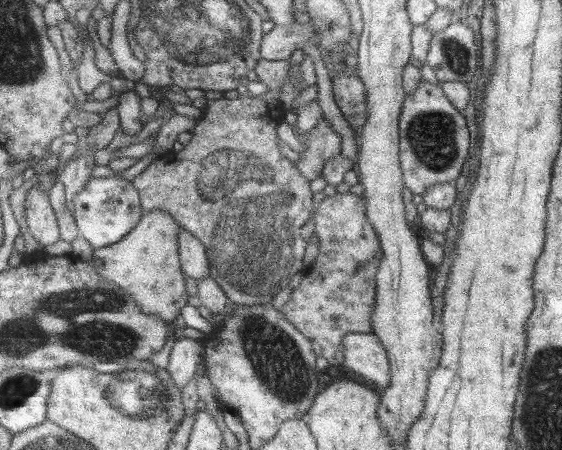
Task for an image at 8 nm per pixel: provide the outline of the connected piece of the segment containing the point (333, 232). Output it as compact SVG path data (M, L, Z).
M338 193L325 197L314 211L315 234L318 236L320 251L312 264L311 272L303 277L299 286L294 288L290 299L280 308L282 315L303 336L311 341L315 354L329 360L329 364L343 364L345 350L343 340L347 333L373 333L372 316L376 303L376 276L383 256L379 235L368 221L367 203L363 195Z

